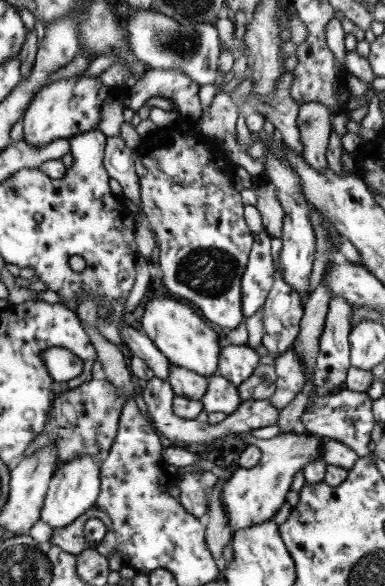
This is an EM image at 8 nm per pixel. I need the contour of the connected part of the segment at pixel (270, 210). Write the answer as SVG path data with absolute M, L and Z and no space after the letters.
M264 175L252 178L251 184L263 229L274 238L281 238L281 226L285 215L280 201L276 198L275 186Z

